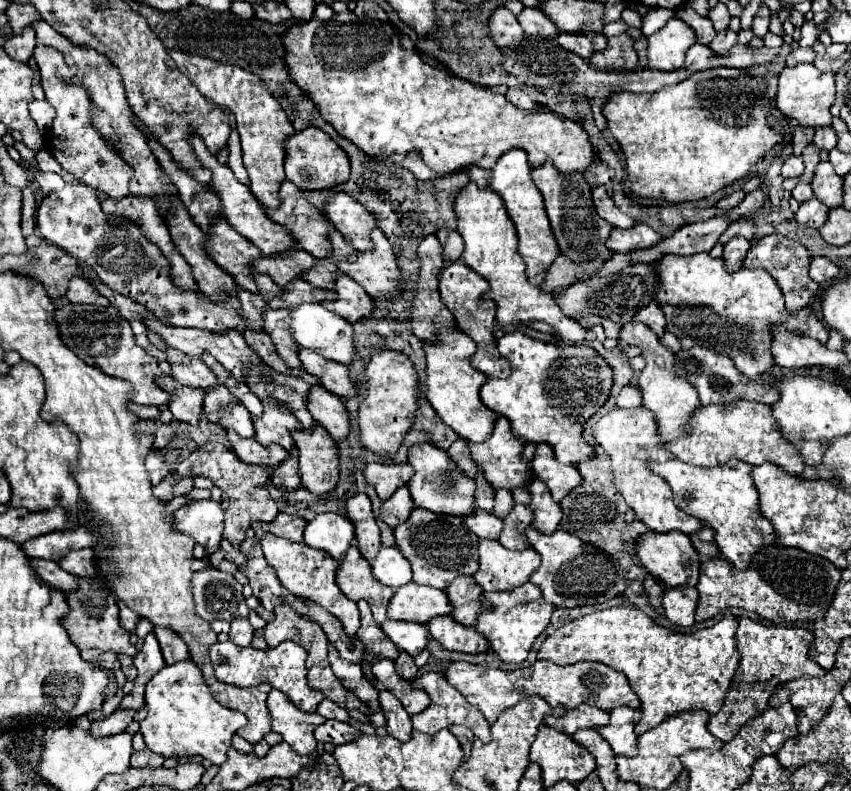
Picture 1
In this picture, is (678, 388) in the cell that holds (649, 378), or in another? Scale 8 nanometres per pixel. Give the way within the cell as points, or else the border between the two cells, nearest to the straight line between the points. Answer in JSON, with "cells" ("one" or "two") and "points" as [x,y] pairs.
{"cells":"one","points":[[664,386]]}

